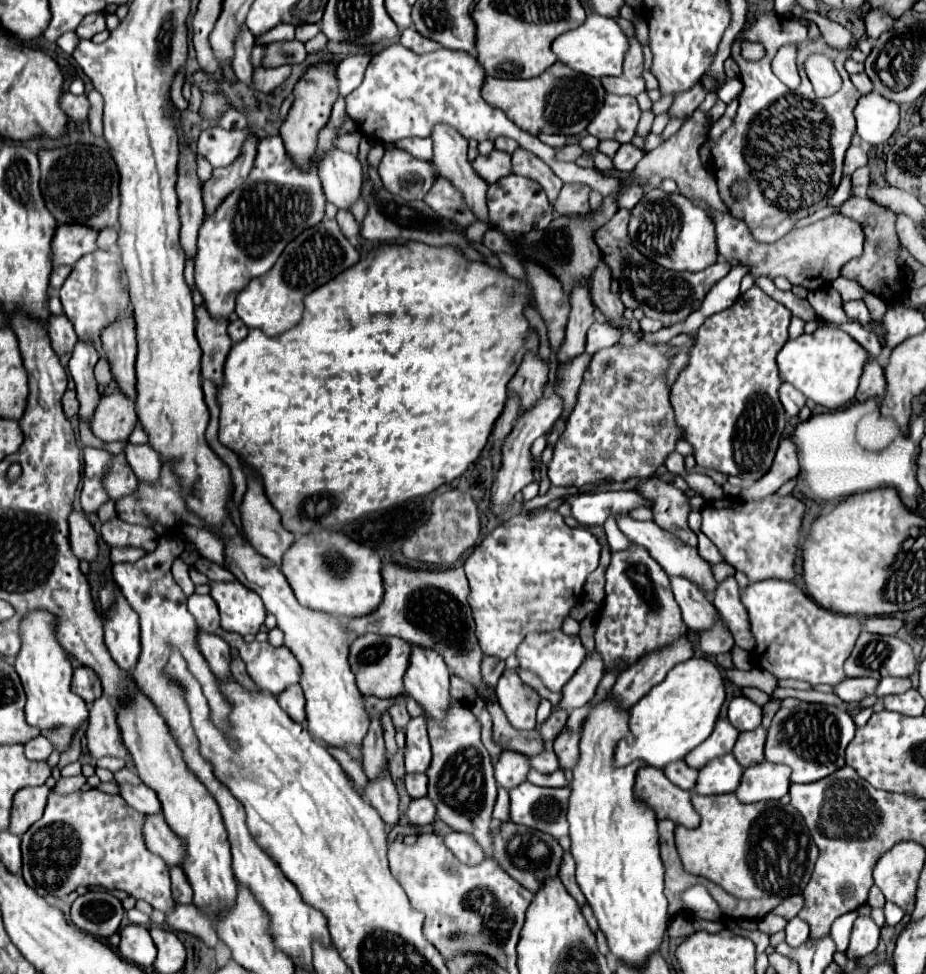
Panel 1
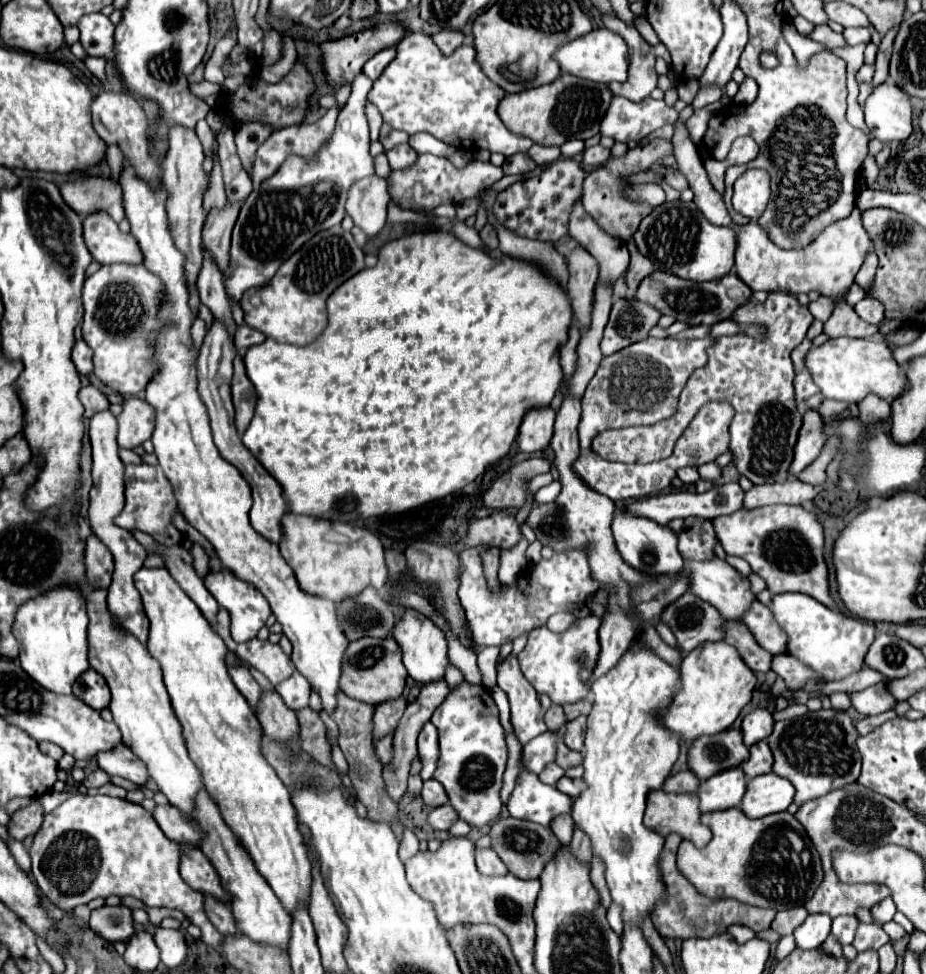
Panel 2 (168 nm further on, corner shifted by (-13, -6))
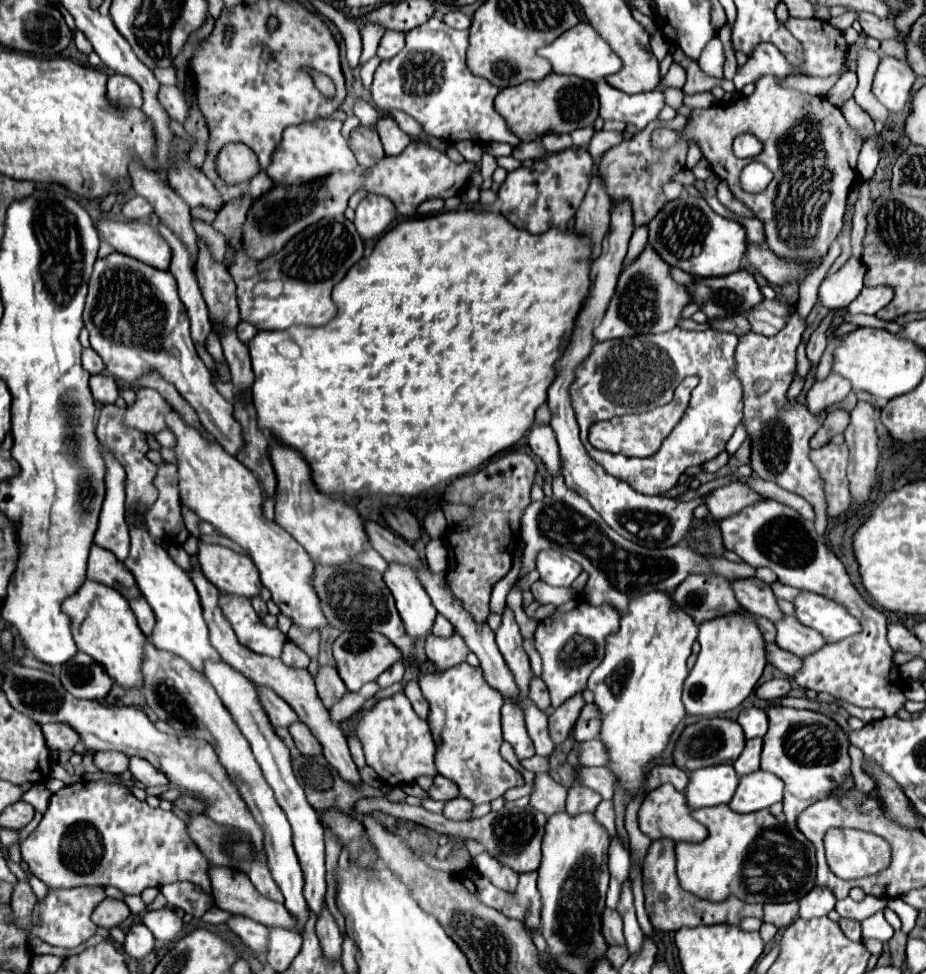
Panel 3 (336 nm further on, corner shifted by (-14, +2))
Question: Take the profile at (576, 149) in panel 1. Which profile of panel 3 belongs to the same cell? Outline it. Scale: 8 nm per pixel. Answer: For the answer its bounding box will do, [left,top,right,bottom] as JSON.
[588,131,622,161]

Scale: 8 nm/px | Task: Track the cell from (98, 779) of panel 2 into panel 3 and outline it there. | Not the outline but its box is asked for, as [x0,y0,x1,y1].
[94,751,128,773]

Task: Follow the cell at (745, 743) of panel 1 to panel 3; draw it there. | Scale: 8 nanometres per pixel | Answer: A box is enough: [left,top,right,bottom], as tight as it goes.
[734,739,762,777]

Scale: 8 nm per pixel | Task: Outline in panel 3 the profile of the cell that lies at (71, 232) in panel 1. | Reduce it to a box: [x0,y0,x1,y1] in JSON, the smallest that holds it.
[98,217,172,269]

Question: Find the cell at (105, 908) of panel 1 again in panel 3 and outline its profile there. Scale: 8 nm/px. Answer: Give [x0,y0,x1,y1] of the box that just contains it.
[92,899,130,929]

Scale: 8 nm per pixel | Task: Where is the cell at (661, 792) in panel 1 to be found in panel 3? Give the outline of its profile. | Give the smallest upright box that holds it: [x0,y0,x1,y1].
[638,785,708,843]

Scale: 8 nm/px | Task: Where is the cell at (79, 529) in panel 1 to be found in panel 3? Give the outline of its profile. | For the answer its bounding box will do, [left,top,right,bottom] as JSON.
[88,545,140,601]

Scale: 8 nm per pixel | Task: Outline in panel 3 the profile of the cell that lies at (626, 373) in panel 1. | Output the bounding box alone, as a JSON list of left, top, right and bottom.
[572,327,742,495]

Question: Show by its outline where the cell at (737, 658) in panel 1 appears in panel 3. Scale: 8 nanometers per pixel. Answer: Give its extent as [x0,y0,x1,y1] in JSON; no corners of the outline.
[766,645,802,677]

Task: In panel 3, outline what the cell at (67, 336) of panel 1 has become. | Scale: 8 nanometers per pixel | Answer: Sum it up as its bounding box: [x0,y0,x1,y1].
[82,347,104,375]

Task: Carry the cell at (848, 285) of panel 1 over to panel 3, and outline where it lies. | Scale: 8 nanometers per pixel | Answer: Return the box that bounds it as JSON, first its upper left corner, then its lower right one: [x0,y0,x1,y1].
[818,257,866,309]

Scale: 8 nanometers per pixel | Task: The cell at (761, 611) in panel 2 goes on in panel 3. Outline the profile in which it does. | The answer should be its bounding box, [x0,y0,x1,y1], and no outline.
[776,617,826,659]

